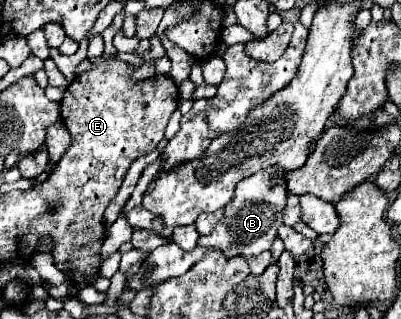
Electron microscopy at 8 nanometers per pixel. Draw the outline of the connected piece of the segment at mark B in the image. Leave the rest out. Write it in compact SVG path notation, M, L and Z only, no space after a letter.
M266 168L264 172L256 172L254 176L242 180L236 190L234 196L230 200L230 204L224 208L224 216L218 220L216 228L208 234L208 236L200 236L198 244L204 248L218 248L224 252L224 256L232 258L232 256L258 256L264 250L270 250L274 238L276 238L276 230L282 226L282 208L286 204L286 188L284 184L278 184L276 188L270 188L270 176L274 174L282 174L282 170L278 168Z

